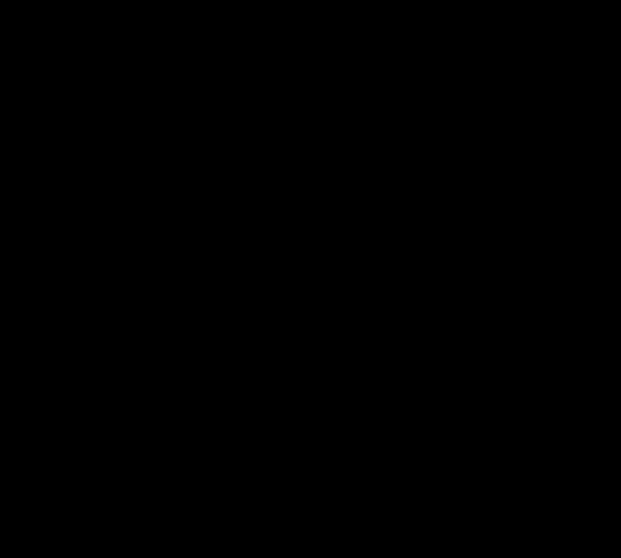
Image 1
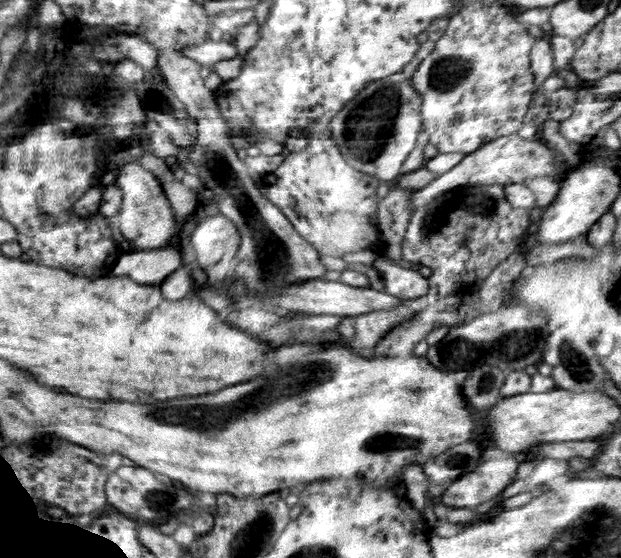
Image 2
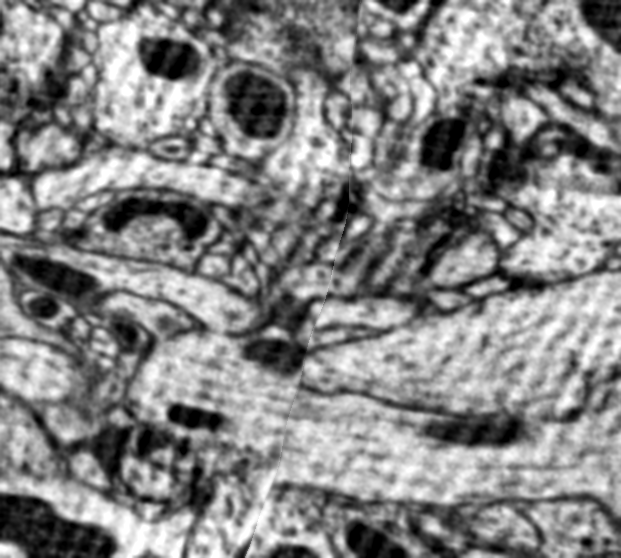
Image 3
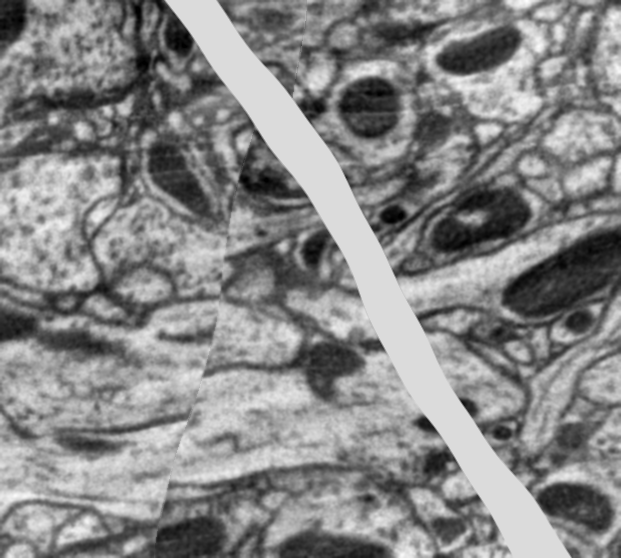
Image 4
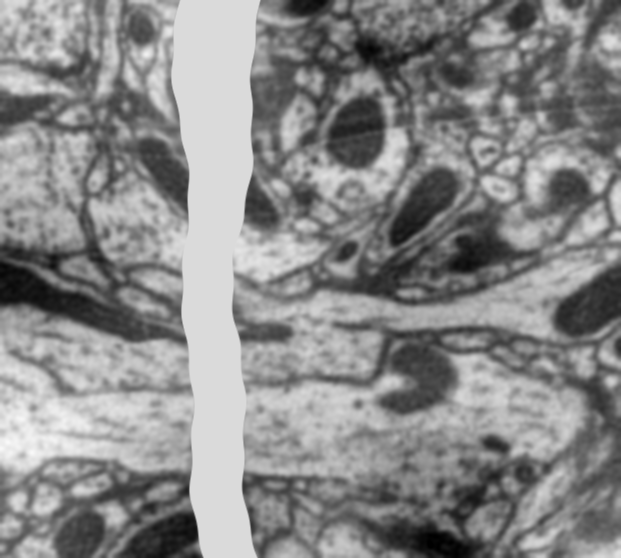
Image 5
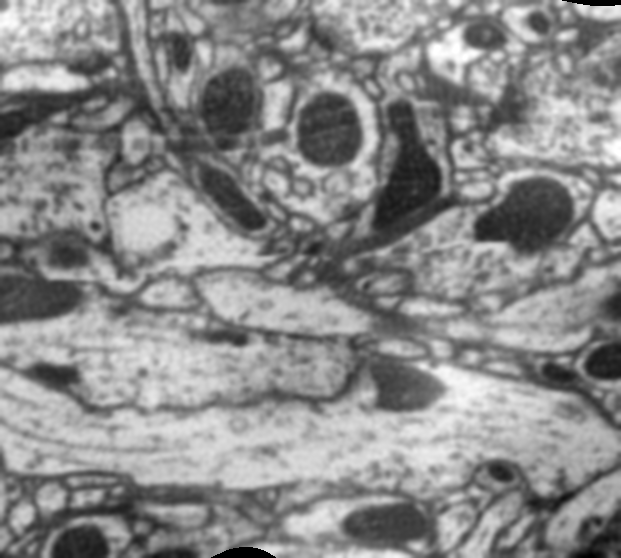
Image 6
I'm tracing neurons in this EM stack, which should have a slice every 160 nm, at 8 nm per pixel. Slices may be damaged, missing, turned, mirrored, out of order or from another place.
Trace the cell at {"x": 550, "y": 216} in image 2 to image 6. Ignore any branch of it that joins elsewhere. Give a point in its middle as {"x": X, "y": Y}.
{"x": 617, "y": 214}

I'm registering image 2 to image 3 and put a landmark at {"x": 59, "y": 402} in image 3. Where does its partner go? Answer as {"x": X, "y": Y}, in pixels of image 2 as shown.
{"x": 568, "y": 439}

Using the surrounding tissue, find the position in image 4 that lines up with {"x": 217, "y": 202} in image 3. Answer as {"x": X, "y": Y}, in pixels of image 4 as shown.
{"x": 427, "y": 194}

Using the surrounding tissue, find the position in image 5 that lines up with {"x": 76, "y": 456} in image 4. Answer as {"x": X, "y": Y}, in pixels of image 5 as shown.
{"x": 102, "y": 411}

